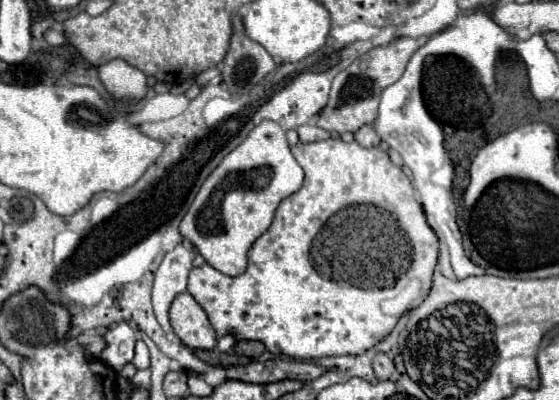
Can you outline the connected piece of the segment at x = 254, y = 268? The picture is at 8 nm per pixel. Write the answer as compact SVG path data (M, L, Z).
M326 139L326 141L316 141L316 143L298 143L292 147L292 153L294 153L294 159L298 161L298 165L304 169L304 183L296 193L292 193L280 201L270 229L264 235L260 235L256 239L256 243L252 245L252 249L248 251L246 271L242 275L230 277L230 275L216 271L208 263L204 263L202 267L196 267L190 271L188 293L204 307L204 311L208 313L210 323L214 325L218 335L224 335L224 331L236 331L236 335L240 335L240 339L262 341L266 345L266 349L274 355L286 355L286 357L302 359L302 361L320 359L320 357L328 357L328 355L362 355L364 351L368 351L370 347L374 347L376 343L386 339L392 333L392 329L396 327L398 319L404 313L418 307L430 293L432 273L434 273L434 265L438 259L436 235L430 229L430 225L426 223L424 209L414 197L412 183L408 181L404 171L390 161L390 157L384 149L380 149L380 147L368 149L368 147L358 145L356 141L344 143L342 139Z

